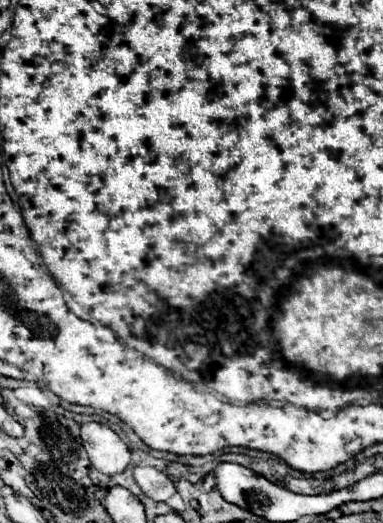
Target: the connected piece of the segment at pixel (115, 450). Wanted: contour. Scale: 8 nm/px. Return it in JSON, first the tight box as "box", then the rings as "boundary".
{"box":[81,423,129,475],"boundary":[[[101,423],[81,425],[81,441],[93,467],[105,475],[117,475],[129,465],[129,449],[119,435]]]}

